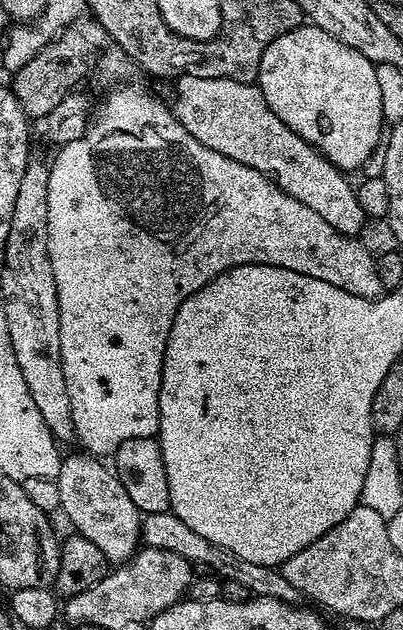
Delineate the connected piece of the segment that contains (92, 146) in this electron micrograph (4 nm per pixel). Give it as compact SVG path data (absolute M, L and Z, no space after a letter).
M119 98L119 122L127 118L127 126L119 126L119 130L135 130L135 134L90 133L73 140L75 146L69 144L58 151L55 162L51 166L49 176L49 260L53 268L53 280L57 284L57 300L59 301L59 335L61 336L61 364L65 372L65 384L71 401L71 423L75 426L75 438L84 451L95 456L114 455L115 449L125 440L138 438L155 438L159 432L159 389L163 383L163 361L165 348L169 340L169 332L173 328L173 320L177 316L177 308L193 292L205 288L217 277L234 266L245 264L265 264L277 268L289 268L289 272L301 272L305 276L313 276L313 280L325 280L325 284L333 284L353 296L362 298L378 298L381 287L377 280L375 258L354 237L337 232L333 224L321 220L313 208L305 208L293 196L289 196L268 180L264 174L249 168L245 164L237 164L237 160L229 160L229 156L221 156L221 152L213 152L213 148L205 148L174 116L172 107L156 98Z

